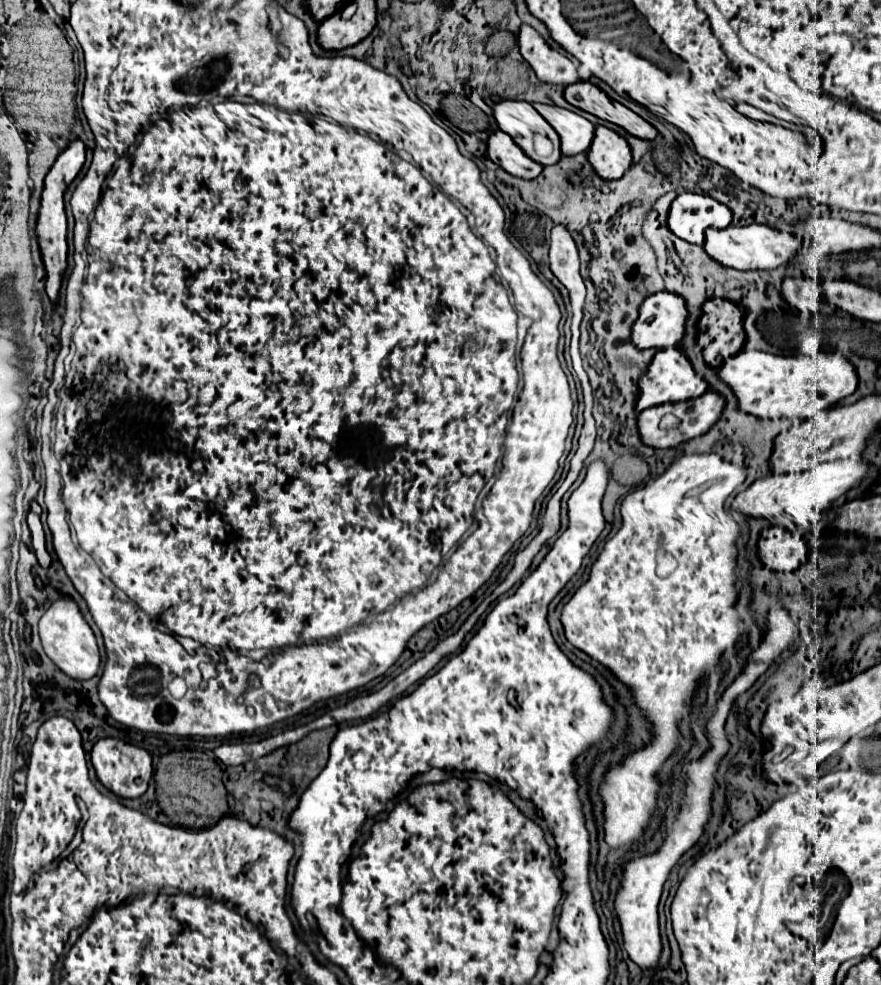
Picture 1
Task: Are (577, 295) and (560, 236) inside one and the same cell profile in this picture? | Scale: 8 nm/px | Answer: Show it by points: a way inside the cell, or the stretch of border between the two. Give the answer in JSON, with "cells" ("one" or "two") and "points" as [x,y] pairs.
{"cells":"one","points":[[572,254]]}

